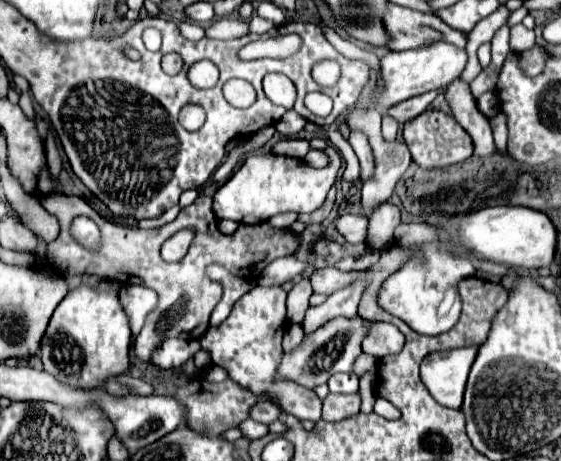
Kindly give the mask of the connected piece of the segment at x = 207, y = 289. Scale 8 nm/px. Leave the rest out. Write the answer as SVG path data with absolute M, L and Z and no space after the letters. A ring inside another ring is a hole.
M49 193L47 197L41 197L39 201L51 215L57 217L61 225L59 237L47 245L47 261L53 265L53 269L59 269L59 275L69 279L73 275L89 273L103 279L115 279L123 285L143 285L143 287L153 289L159 295L157 307L147 315L141 333L135 337L135 353L143 361L149 361L153 349L167 337L179 337L181 331L199 331L199 337L201 337L207 331L209 315L223 295L221 283L211 281L205 273L209 265L217 263L237 277L257 279L257 275L265 269L265 265L269 265L277 257L295 255L301 245L299 233L295 233L293 229L277 229L277 227L271 227L269 223L239 225L239 229L233 235L223 235L217 229L216 216L211 207L213 205L211 195L199 195L193 205L181 209L181 213L177 215L173 223L161 229L139 229L139 227L115 225L103 219L81 197L73 197L73 195ZM75 215L87 215L95 219L95 223L101 229L101 241L103 241L99 251L91 253L83 249L71 237L69 225L71 225L71 217ZM187 227L195 227L197 231L187 255L177 263L163 261L159 253L163 241L169 239L179 229L187 229Z

